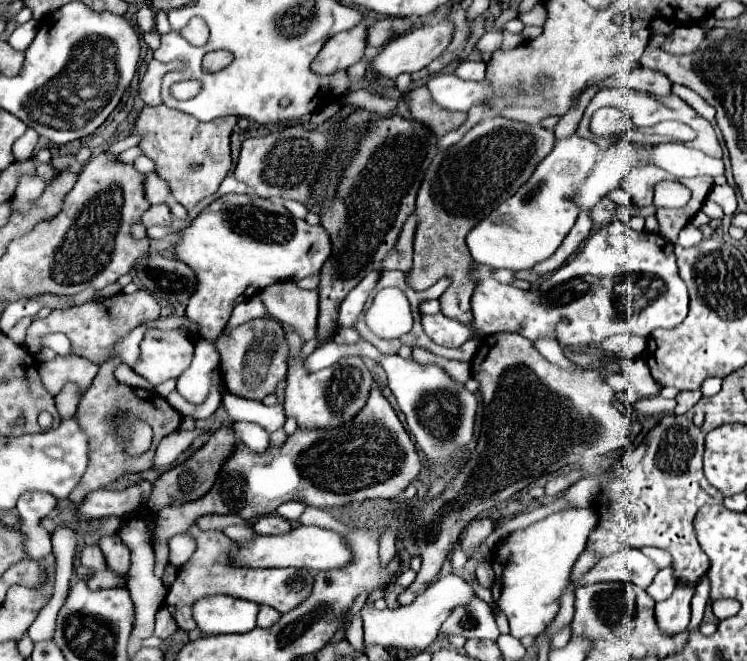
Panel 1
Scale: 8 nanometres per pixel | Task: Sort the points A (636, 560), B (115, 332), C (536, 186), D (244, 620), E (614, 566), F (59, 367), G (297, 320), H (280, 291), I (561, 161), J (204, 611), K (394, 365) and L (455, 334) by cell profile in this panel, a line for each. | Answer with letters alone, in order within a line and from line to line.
A E
B
C I
D J
F
G H
K
L

